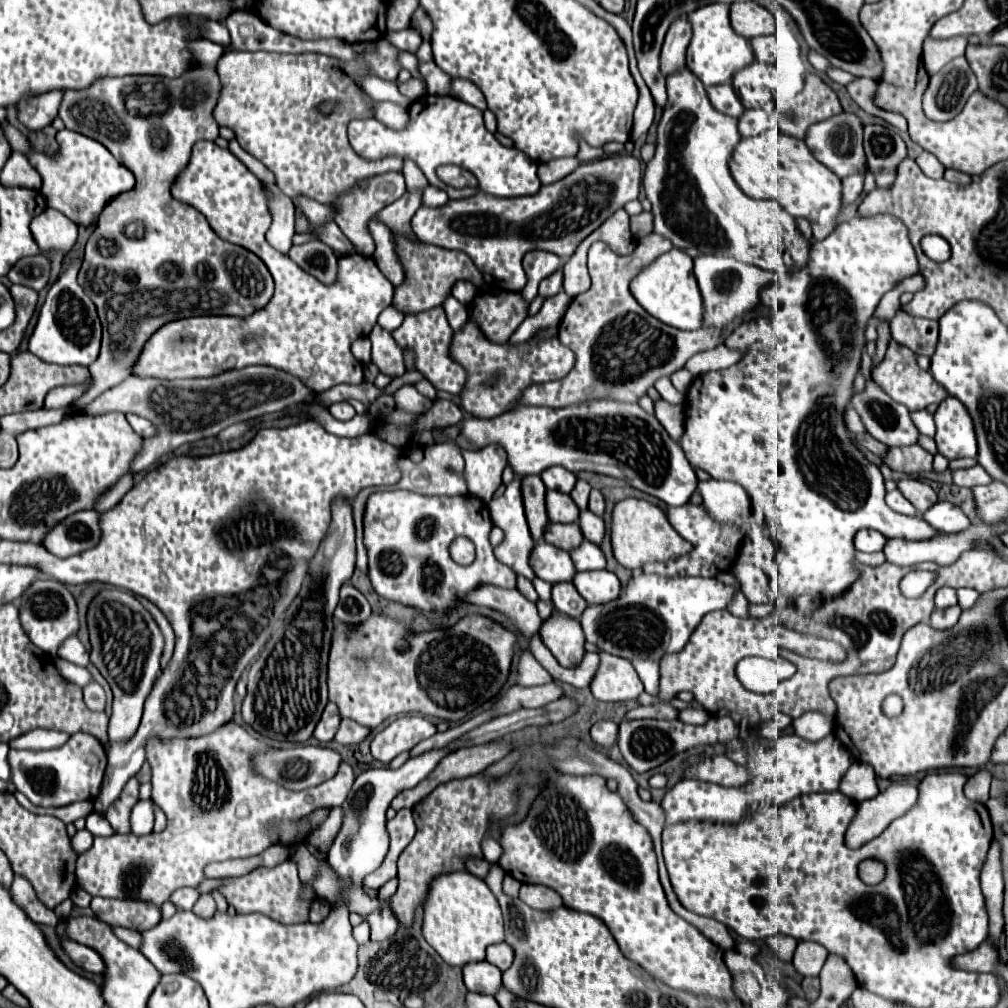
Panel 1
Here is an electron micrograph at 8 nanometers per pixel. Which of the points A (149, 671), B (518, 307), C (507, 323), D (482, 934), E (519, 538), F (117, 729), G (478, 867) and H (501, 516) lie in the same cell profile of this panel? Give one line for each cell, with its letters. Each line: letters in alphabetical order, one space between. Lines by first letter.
A F
B C
D
E H
G

